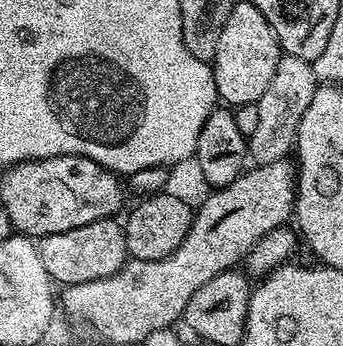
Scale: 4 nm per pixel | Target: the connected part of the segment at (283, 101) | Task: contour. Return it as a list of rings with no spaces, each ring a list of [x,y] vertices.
[[[283,54],[276,62],[276,74],[272,74],[268,90],[264,90],[264,94],[260,94],[258,99],[260,114],[256,131],[248,138],[248,156],[255,165],[271,164],[277,160],[285,160],[291,155],[298,139],[300,118],[304,118],[304,110],[308,110],[312,94],[319,83],[313,63],[309,60]]]

